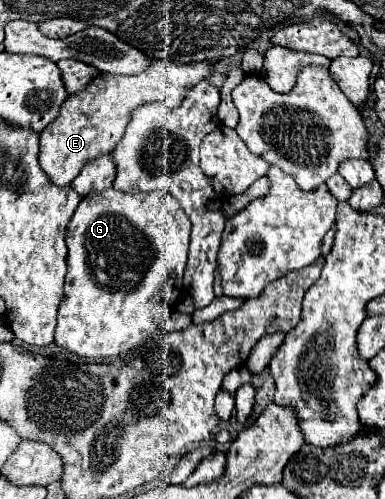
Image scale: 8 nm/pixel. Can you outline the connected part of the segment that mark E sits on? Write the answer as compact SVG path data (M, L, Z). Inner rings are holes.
M154 60L148 70L136 76L114 76L114 74L96 76L90 82L90 86L86 86L86 90L68 96L66 102L60 106L58 118L40 132L42 170L48 174L52 184L70 186L70 182L80 174L80 170L88 162L104 154L110 154L110 150L118 144L118 138L122 138L134 108L154 100L162 102L166 98L170 98L172 106L180 106L186 90L210 78L210 74L214 72L214 64L216 60L190 62L190 64Z

